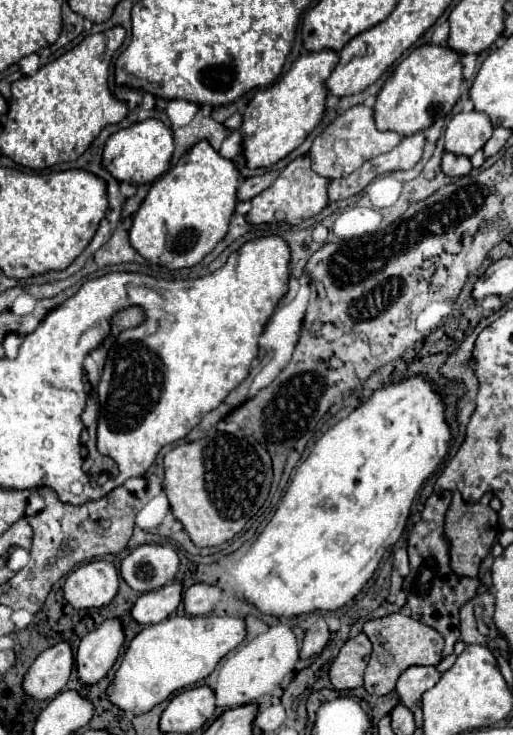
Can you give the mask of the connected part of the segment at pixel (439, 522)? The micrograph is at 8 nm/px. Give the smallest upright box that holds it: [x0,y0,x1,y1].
[403,491,479,657]

